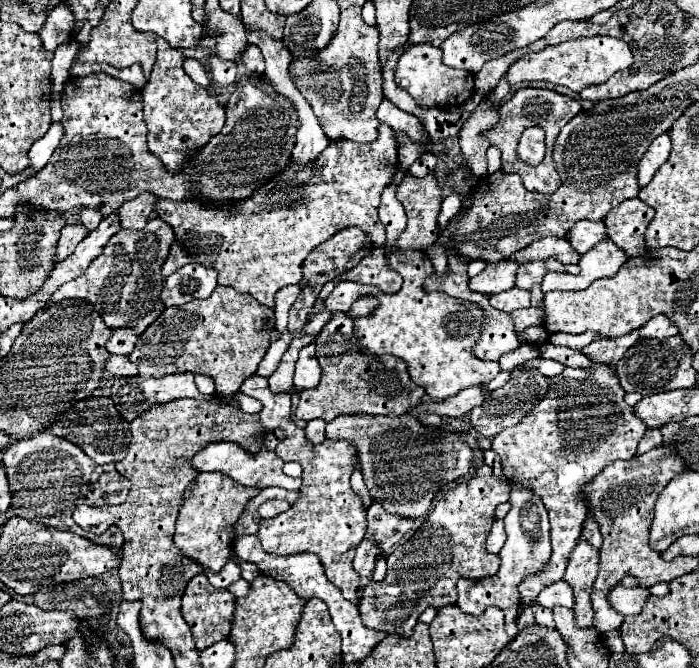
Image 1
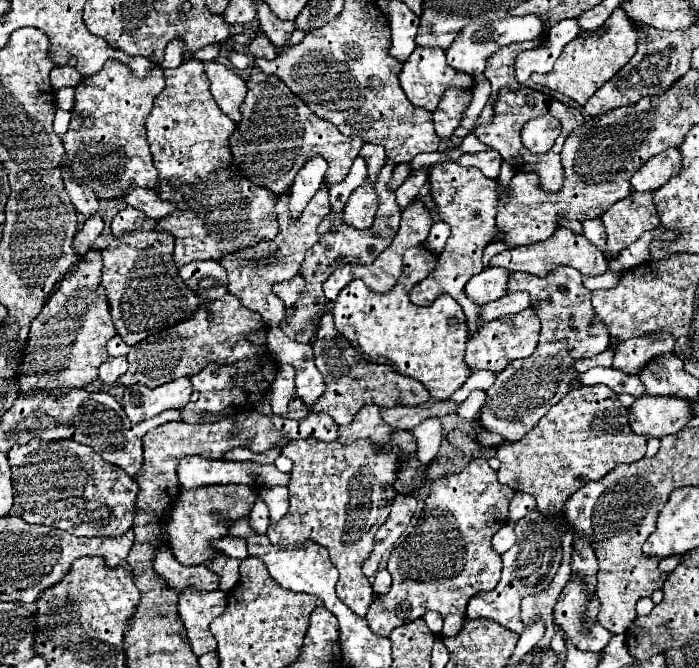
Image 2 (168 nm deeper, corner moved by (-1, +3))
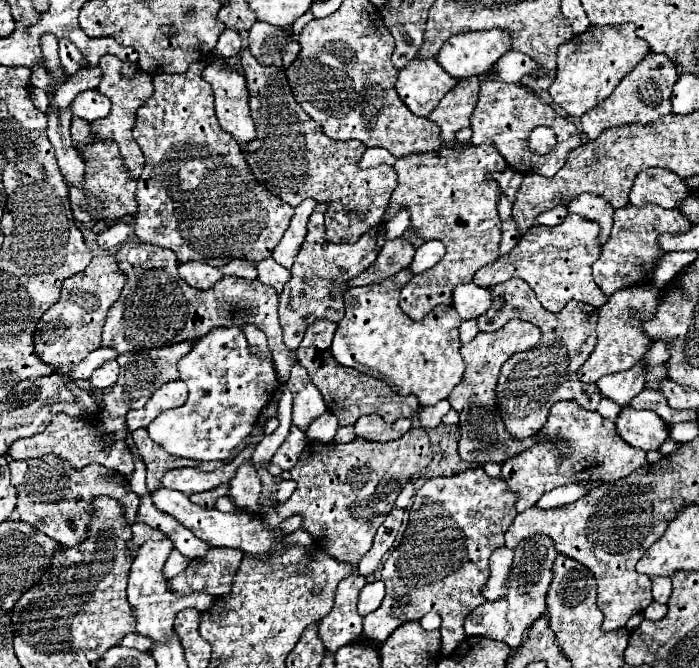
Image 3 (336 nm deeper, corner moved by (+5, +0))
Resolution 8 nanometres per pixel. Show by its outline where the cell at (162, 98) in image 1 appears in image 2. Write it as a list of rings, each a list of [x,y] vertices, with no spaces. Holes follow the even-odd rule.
[[[196,58],[182,62],[178,68],[164,70],[166,88],[156,98],[152,112],[146,118],[146,136],[150,144],[150,152],[154,158],[154,166],[158,170],[158,186],[156,194],[160,200],[176,204],[176,210],[158,220],[157,231],[168,232],[176,238],[174,262],[176,266],[184,266],[194,260],[218,260],[232,252],[252,248],[256,242],[274,240],[278,234],[278,216],[274,204],[278,196],[242,176],[234,168],[232,152],[230,152],[230,136],[236,130],[236,124],[218,108],[210,94],[210,82],[206,80],[204,64]]]

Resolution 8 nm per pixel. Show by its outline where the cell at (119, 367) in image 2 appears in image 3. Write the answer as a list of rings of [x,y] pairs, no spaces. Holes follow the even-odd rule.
[[[108,361],[102,367],[98,367],[92,375],[90,375],[90,385],[94,389],[106,389],[110,385],[114,385],[118,379],[118,363],[116,361]]]

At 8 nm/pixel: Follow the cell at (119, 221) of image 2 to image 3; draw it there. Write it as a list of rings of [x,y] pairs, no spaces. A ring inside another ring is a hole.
[[[118,219],[118,221],[114,221],[106,231],[102,231],[102,233],[98,235],[98,245],[100,245],[102,249],[118,247],[120,243],[126,241],[128,233],[130,233],[130,225],[128,225],[124,219]]]

